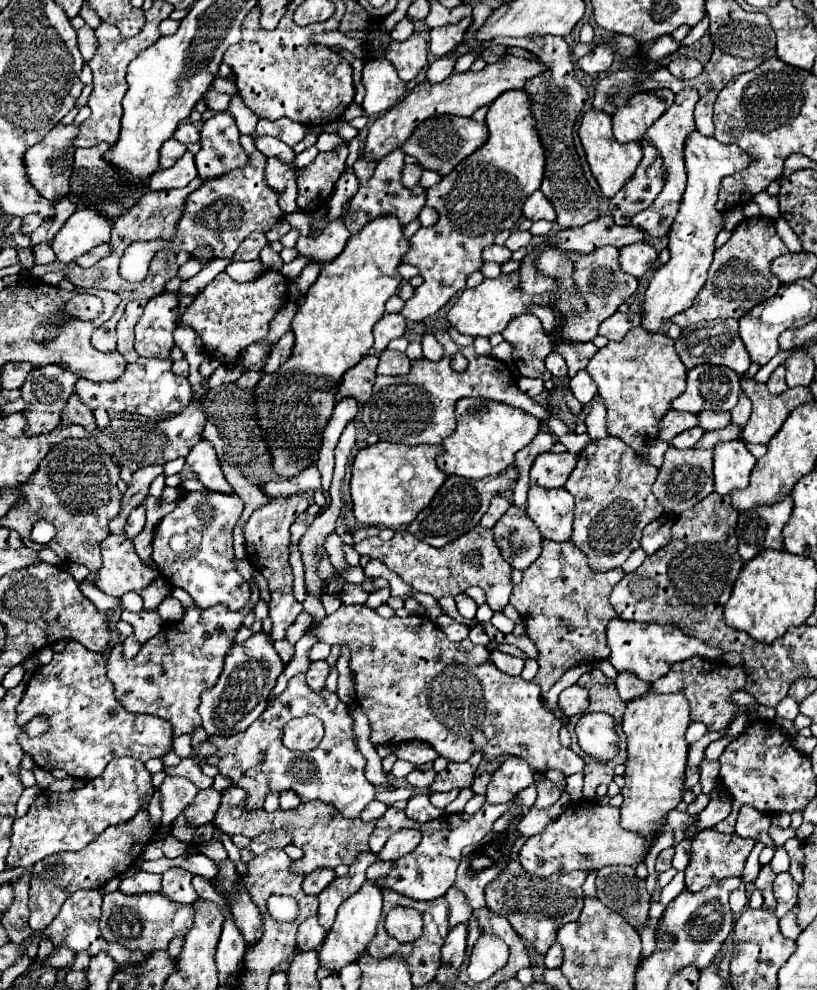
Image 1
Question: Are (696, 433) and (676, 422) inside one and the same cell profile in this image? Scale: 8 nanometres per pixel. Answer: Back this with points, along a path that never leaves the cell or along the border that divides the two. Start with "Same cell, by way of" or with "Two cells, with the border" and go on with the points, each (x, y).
Two cells, with the border (670, 443), (674, 437), (683, 433), (686, 429), (693, 429), (699, 426)

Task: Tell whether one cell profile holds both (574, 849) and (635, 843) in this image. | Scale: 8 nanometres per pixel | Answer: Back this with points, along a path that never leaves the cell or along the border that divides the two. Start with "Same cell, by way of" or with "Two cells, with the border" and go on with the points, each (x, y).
Same cell, by way of (604, 843)

